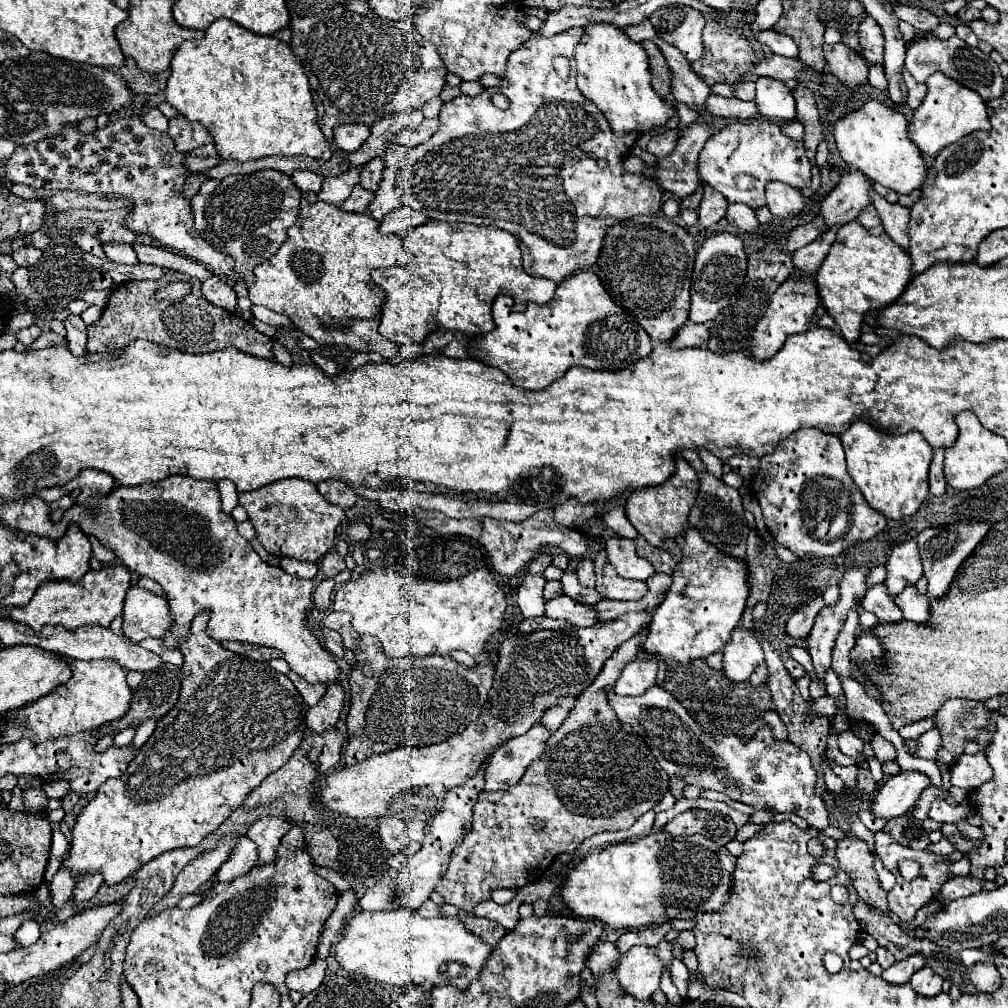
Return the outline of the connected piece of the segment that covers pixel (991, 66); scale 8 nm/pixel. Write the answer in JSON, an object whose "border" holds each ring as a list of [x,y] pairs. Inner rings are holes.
{"border":[[[957,35],[949,37],[947,41],[939,39],[915,39],[909,43],[909,73],[917,83],[925,83],[929,75],[935,71],[941,71],[949,75],[951,79],[963,83],[965,87],[977,91],[983,99],[995,99],[1003,95],[1003,75],[999,71],[999,65],[985,53],[981,53],[977,47],[969,47],[965,41],[961,41]]]}

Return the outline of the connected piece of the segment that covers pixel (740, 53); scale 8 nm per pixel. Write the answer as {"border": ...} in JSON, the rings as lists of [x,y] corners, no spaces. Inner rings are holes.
{"border":[[[707,21],[705,29],[703,29],[703,55],[701,59],[693,61],[691,67],[693,71],[697,71],[697,75],[701,75],[701,79],[705,79],[705,83],[713,85],[713,83],[727,83],[733,85],[737,81],[741,81],[741,77],[753,67],[753,49],[749,45],[749,39],[745,37],[745,27],[733,27],[731,23],[725,21]]]}

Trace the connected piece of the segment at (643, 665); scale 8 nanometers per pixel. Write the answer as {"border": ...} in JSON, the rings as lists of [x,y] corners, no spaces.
{"border":[[[655,657],[633,659],[623,667],[623,671],[615,683],[615,693],[617,695],[641,695],[651,685],[655,685],[655,675],[657,675]]]}

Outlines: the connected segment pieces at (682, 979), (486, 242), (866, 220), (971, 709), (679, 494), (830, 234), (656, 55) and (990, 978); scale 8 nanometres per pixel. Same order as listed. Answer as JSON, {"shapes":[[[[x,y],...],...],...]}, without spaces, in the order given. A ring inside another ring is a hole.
{"shapes":[[[[673,958],[671,965],[670,965],[670,971],[672,980],[677,987],[679,993],[681,993],[683,999],[686,998],[687,995],[687,981],[690,977],[688,968],[683,963],[683,961]]],[[[427,221],[409,229],[403,235],[403,243],[409,255],[403,267],[371,271],[375,285],[387,293],[381,307],[379,333],[397,345],[409,341],[423,343],[425,337],[437,329],[465,331],[467,335],[493,331],[491,305],[499,293],[539,305],[545,305],[555,295],[555,281],[535,279],[525,273],[519,239],[503,229]]],[[[867,205],[867,207],[859,213],[857,221],[859,221],[863,227],[867,227],[867,229],[871,229],[871,227],[875,227],[875,225],[881,223],[881,219],[879,219],[879,215],[877,215],[877,209],[875,209],[873,205]]],[[[949,699],[937,713],[935,713],[935,729],[941,733],[941,745],[937,747],[937,757],[935,763],[937,767],[947,767],[951,769],[957,761],[957,757],[963,755],[965,743],[975,741],[977,733],[981,729],[989,727],[989,717],[991,711],[985,707],[985,701],[971,701],[971,699]]],[[[679,457],[677,471],[665,483],[657,487],[643,487],[631,493],[625,505],[625,515],[641,537],[645,537],[653,547],[659,547],[665,539],[675,539],[677,535],[685,533],[687,517],[697,497],[697,487],[699,487],[699,475],[683,457]]],[[[831,227],[827,229],[825,233],[821,233],[813,243],[797,249],[791,257],[793,257],[793,263],[797,267],[797,271],[801,271],[803,275],[815,275],[817,269],[821,267],[821,263],[825,261],[825,255],[829,253],[829,247],[833,245],[833,239],[837,235],[837,227]]],[[[641,41],[647,57],[649,57],[649,69],[651,69],[651,87],[665,99],[669,99],[671,95],[671,73],[667,69],[667,63],[665,63],[665,57],[663,53],[659,51],[657,45],[653,45],[653,41]]],[[[991,961],[977,963],[971,969],[967,969],[967,979],[977,987],[979,993],[993,993],[1001,987],[1001,975]]]]}

